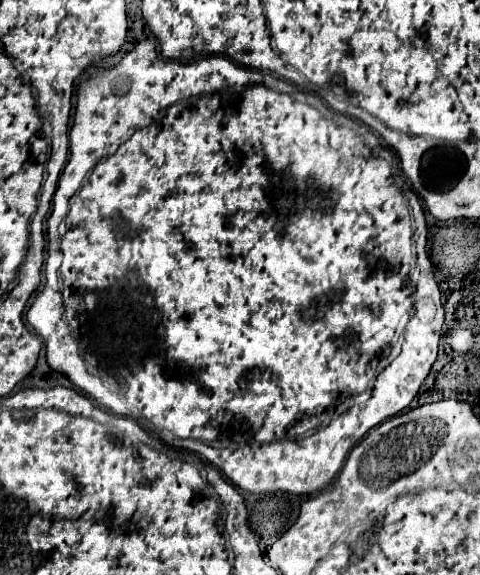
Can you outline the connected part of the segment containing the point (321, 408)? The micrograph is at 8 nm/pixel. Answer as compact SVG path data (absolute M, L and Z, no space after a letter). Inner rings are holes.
M150 39L138 43L138 45L134 47L134 51L126 53L124 59L122 59L116 67L104 69L104 71L100 71L96 77L86 79L86 81L82 83L80 91L78 91L74 123L72 123L72 129L70 129L70 157L68 157L68 163L66 163L66 167L64 167L64 171L62 171L62 175L60 175L60 179L58 179L58 189L56 189L54 199L52 199L52 213L50 213L50 217L48 217L48 257L46 257L46 265L44 265L46 281L44 281L42 291L38 291L38 295L36 295L36 299L34 299L34 305L28 309L28 315L26 315L26 317L28 317L28 323L32 325L32 329L36 331L36 335L42 337L42 341L46 343L46 359L48 359L48 365L50 365L54 371L66 375L80 391L84 391L88 397L92 397L100 407L106 407L108 411L112 411L112 413L116 415L133 419L141 419L143 417L143 420L136 422L139 423L141 427L145 427L146 425L146 429L143 430L149 435L164 440L164 437L167 439L167 435L164 436L163 432L173 434L175 437L172 441L174 441L178 447L184 447L184 449L190 449L190 451L198 453L199 457L204 459L203 463L218 467L220 471L224 471L224 475L226 475L236 487L240 487L240 489L244 489L244 491L248 491L248 493L286 491L286 493L294 493L294 495L312 495L312 493L318 493L318 491L326 489L326 487L334 481L334 477L338 475L338 471L342 469L342 465L344 465L348 453L352 451L352 447L354 447L372 427L380 425L380 423L386 421L388 417L398 415L398 413L400 413L404 407L408 407L410 401L416 397L420 385L424 383L426 375L430 373L432 363L436 361L438 341L440 341L442 323L444 323L444 311L442 311L442 303L440 303L440 289L438 289L438 283L436 283L436 279L434 279L432 263L430 263L428 253L426 253L426 235L428 235L428 229L426 229L424 211L422 211L422 207L420 207L418 195L409 188L401 189L397 187L397 185L394 185L390 163L388 163L386 159L374 157L372 147L364 141L362 133L357 129L364 128L360 127L364 126L364 124L350 117L346 117L346 115L332 113L326 106L327 104L325 101L313 92L305 91L307 97L304 97L304 99L306 99L306 101L304 101L304 99L302 99L302 92L303 91L292 83L276 78L267 72L262 73L262 71L256 71L256 69L248 69L248 67L242 67L242 65L236 65L234 61L230 61L230 59L226 59L226 57L206 57L206 59L200 59L200 61L194 61L194 63L176 63L176 61L162 59L162 57L156 53L154 41L150 41ZM424 301L430 301L430 303L434 305L434 315L416 315L415 303L416 305L424 305ZM64 305L66 305L66 321L68 321L68 325L70 325L70 329L72 329L72 335L78 339L78 343L80 343L80 347L84 349L84 353L90 353L90 355L98 361L98 369L106 371L105 374L99 374L98 377L98 375L92 373L92 369L88 369L88 366L84 365L84 361L80 359L80 355L78 355L78 345L76 345L76 341L72 339L67 323L64 322ZM398 337L403 339L402 349L398 356L389 358L392 346L399 340ZM118 379L122 379L124 387L117 382ZM224 435L228 435L230 441L238 441L238 443L246 444L238 447L238 449L230 449L230 447L226 447L226 449L216 449L216 447L210 447L210 445L206 445L206 443L200 443L200 441L212 443L212 441L222 439Z

